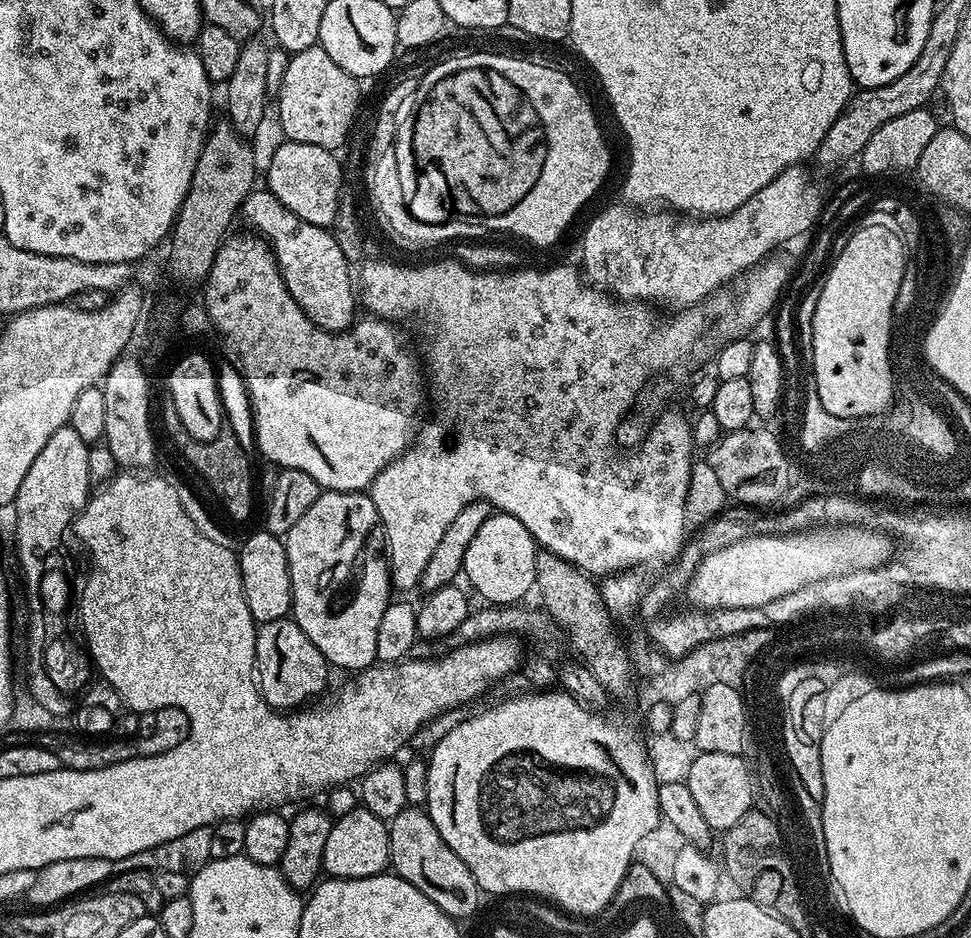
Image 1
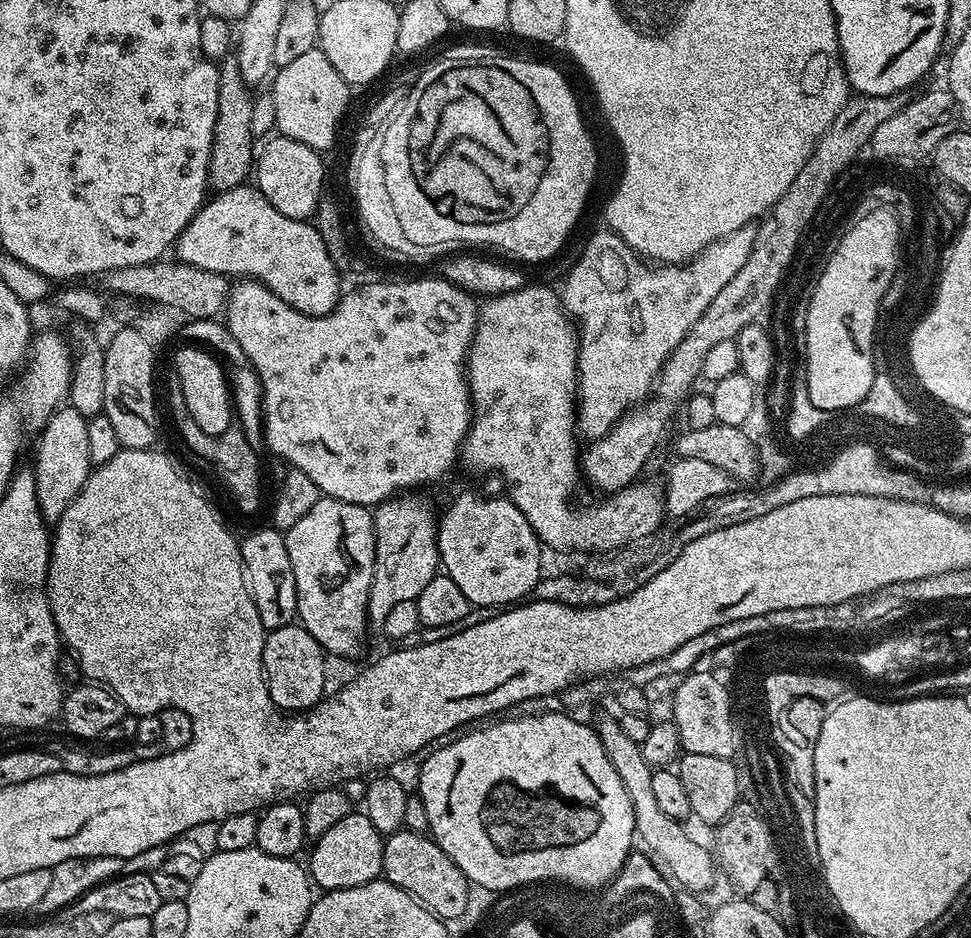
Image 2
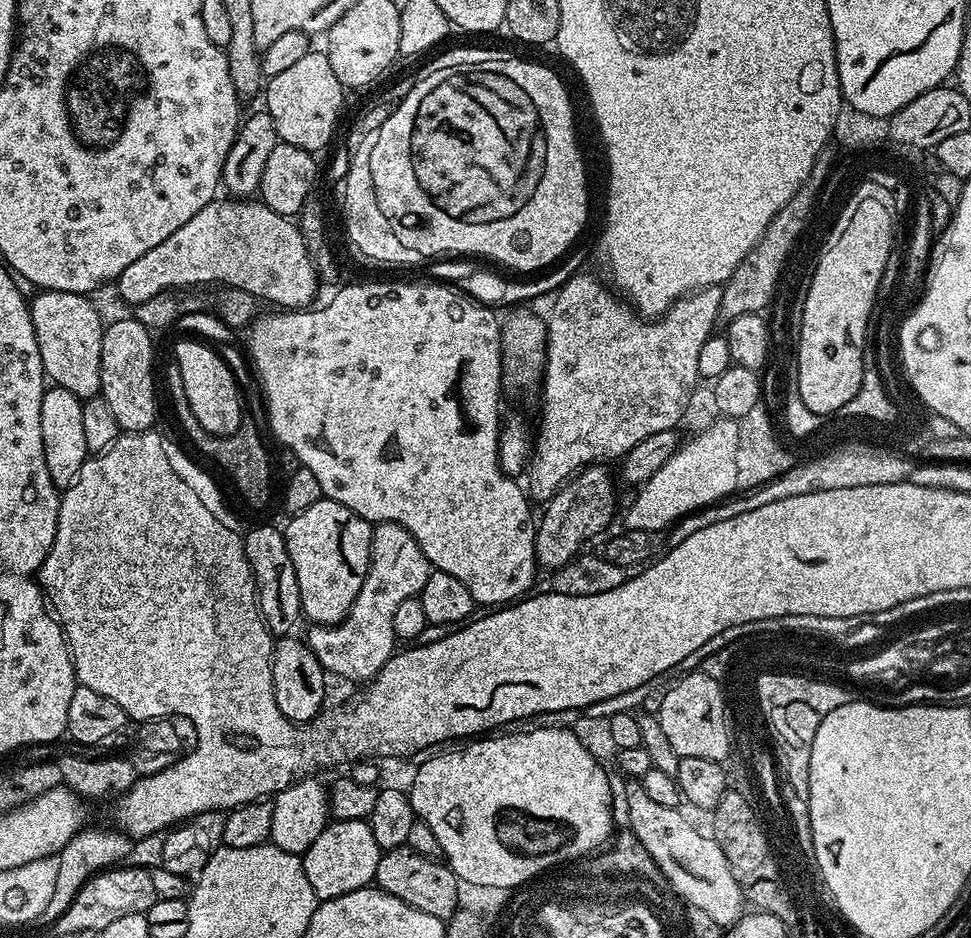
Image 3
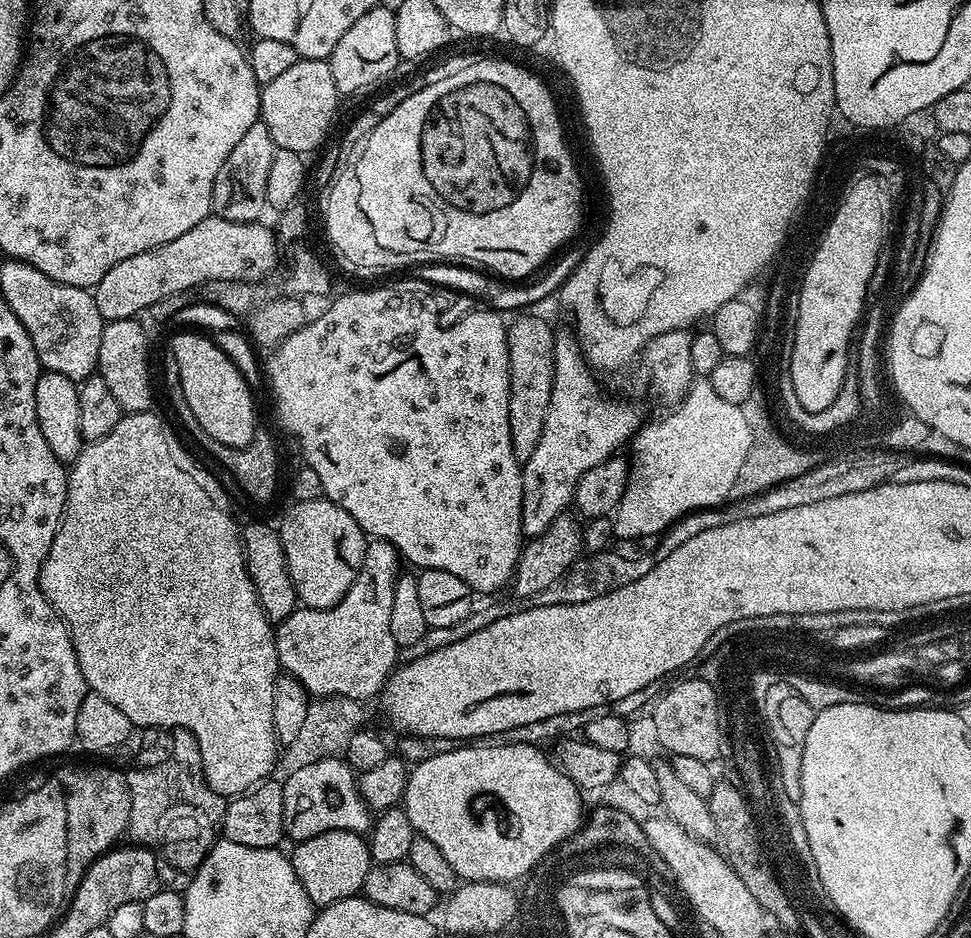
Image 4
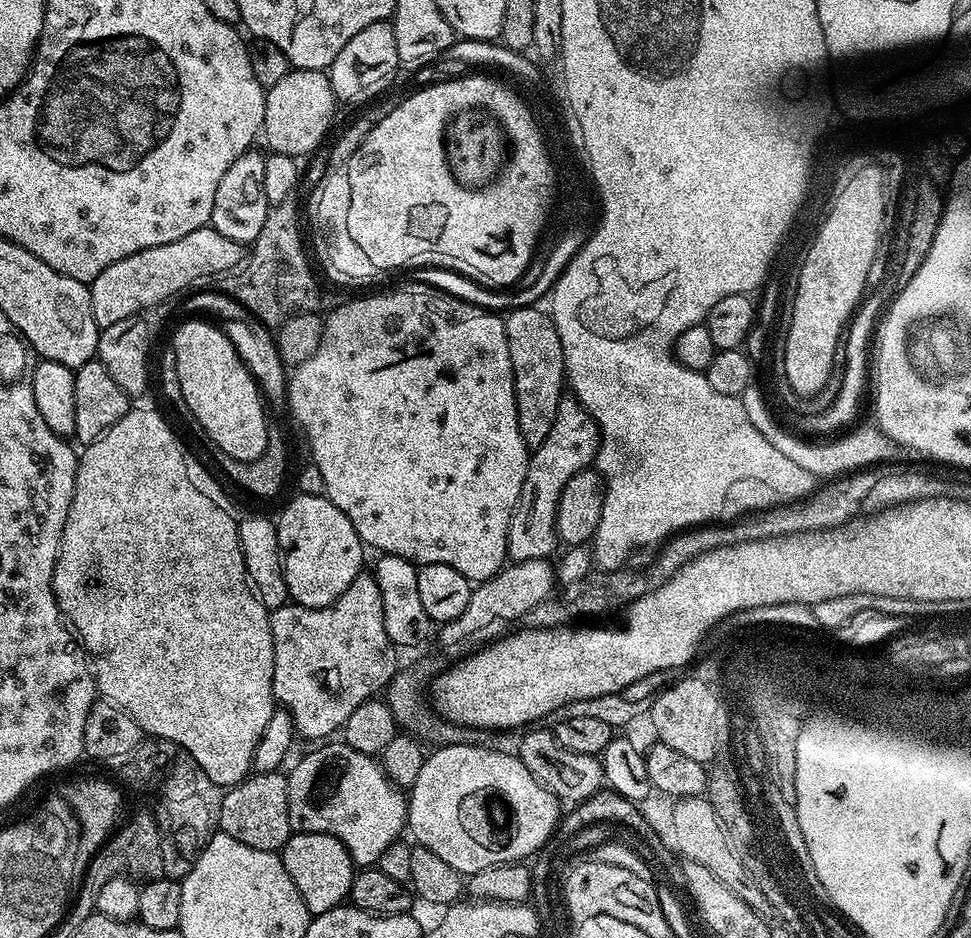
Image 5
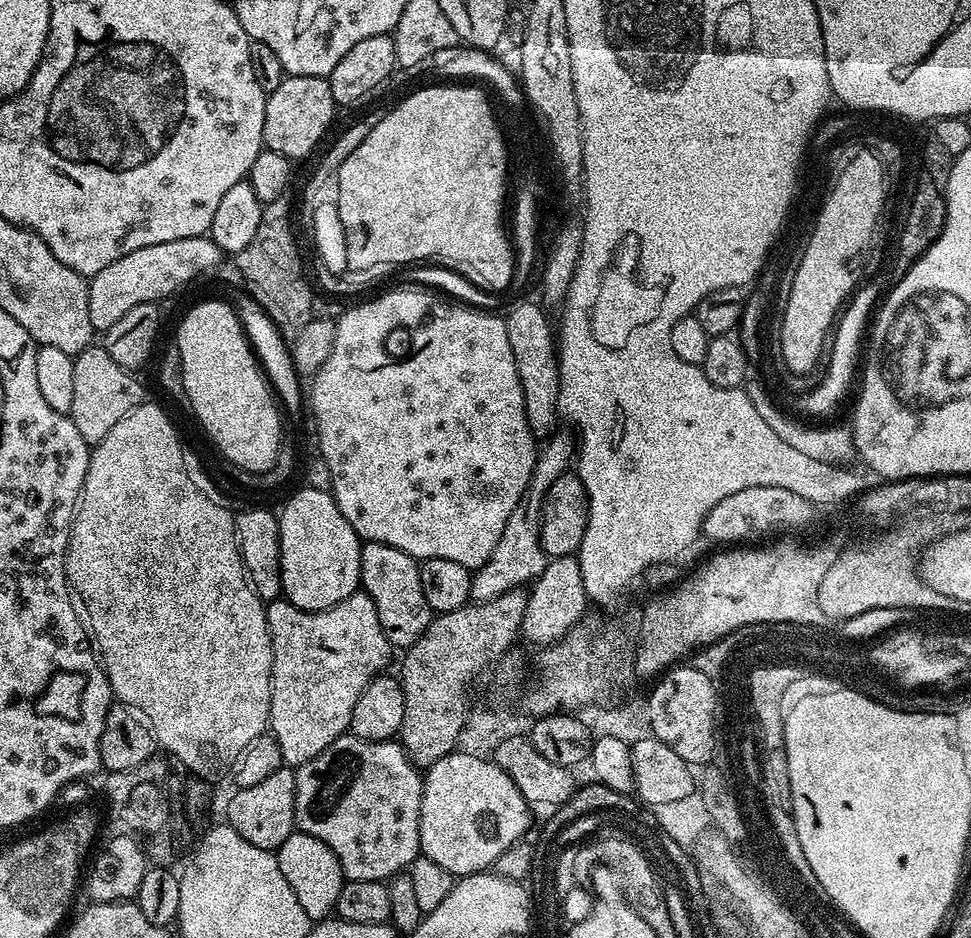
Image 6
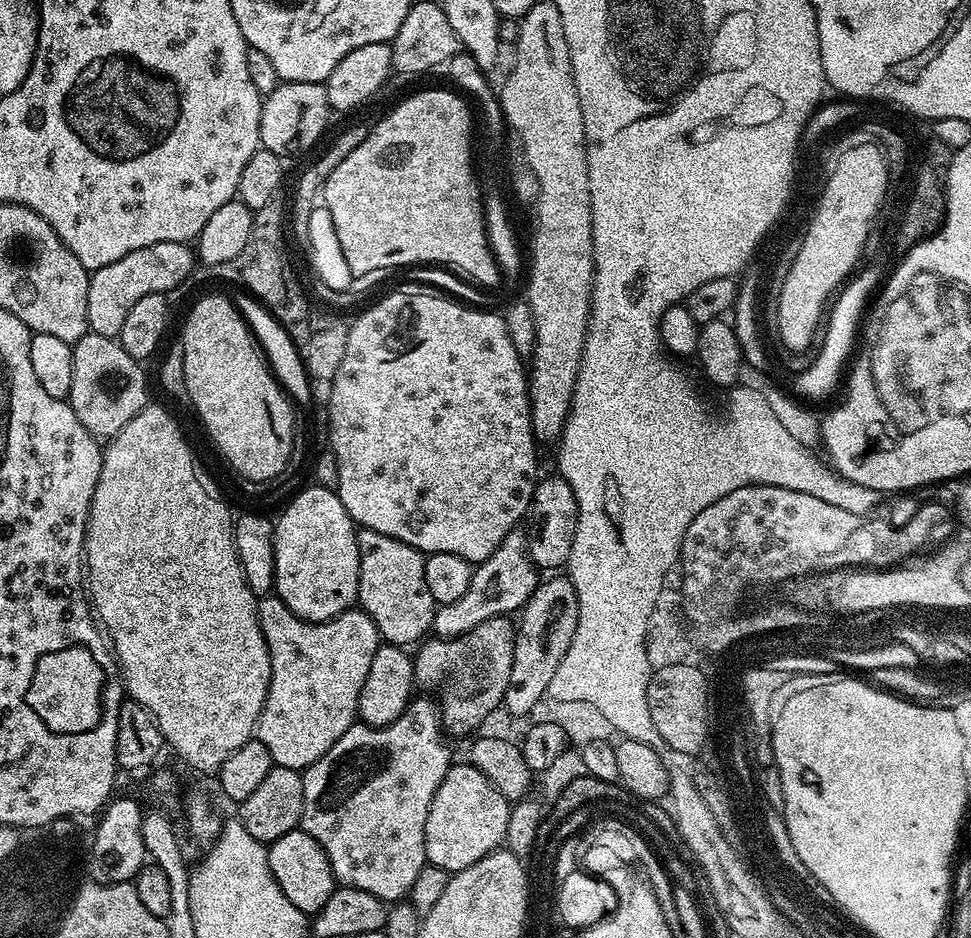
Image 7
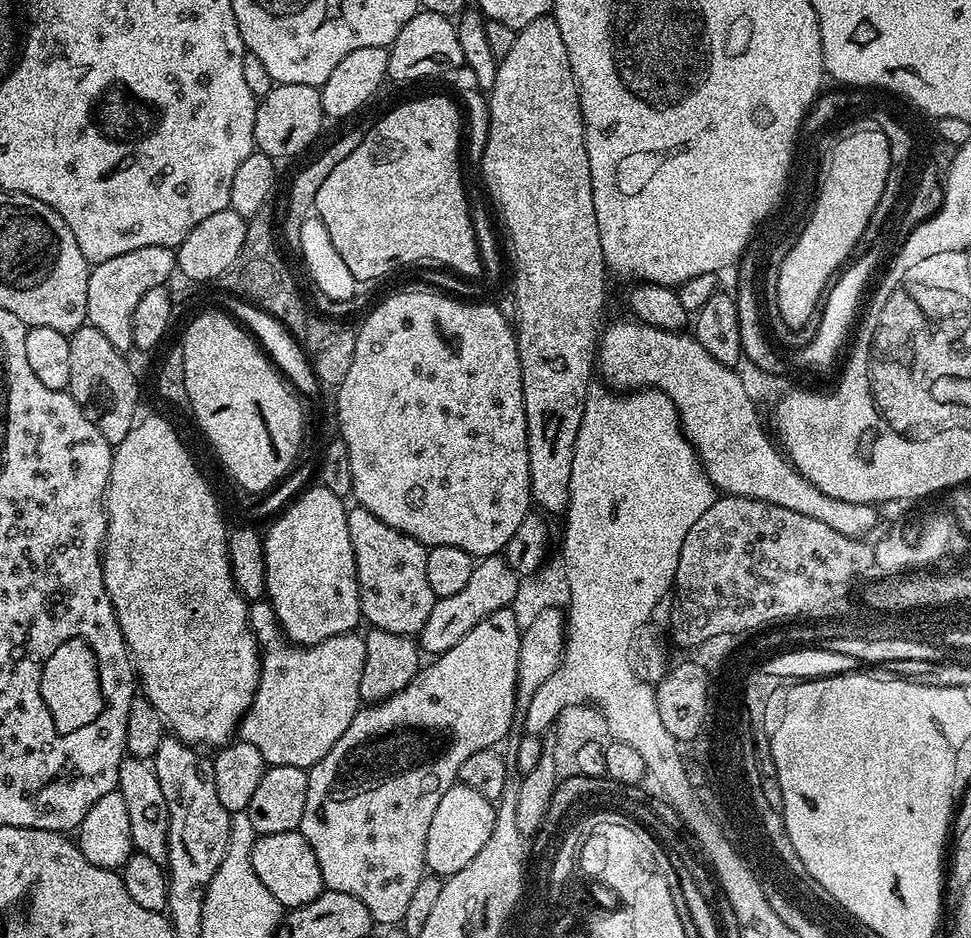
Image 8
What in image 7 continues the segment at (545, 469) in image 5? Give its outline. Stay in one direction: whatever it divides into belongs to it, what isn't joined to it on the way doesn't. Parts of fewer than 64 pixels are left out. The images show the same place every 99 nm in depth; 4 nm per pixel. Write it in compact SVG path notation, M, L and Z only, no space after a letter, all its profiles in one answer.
M514 530L502 538L498 550L490 554L482 563L475 565L470 586L458 602L441 604L436 609L432 632L440 638L461 636L474 626L495 616L508 616L519 613L538 585L538 569L528 557L528 538L523 531Z

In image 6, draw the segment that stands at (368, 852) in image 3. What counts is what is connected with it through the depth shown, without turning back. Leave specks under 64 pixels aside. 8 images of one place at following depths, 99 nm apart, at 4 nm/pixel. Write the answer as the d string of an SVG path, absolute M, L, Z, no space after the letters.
M297 830L290 834L290 838L286 838L286 842L282 842L275 853L278 870L282 870L286 882L290 882L290 890L294 890L302 910L306 910L306 914L314 922L329 919L346 879L346 869L338 862L334 850L330 850L326 842Z

